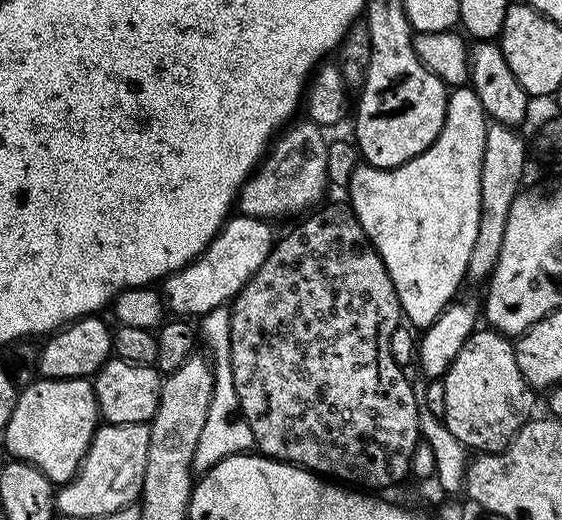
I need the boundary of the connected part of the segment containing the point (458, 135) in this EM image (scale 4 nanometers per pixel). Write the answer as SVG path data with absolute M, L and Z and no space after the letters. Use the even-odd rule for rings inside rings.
M469 85L453 87L446 99L444 128L423 154L417 154L395 170L358 164L350 174L348 205L360 220L380 260L384 260L384 268L388 268L388 276L392 276L403 315L411 327L431 326L451 305L453 298L450 297L457 292L458 285L463 285L468 256L472 256L472 244L476 244L476 228L480 228L480 164L487 125L488 117L477 92Z

